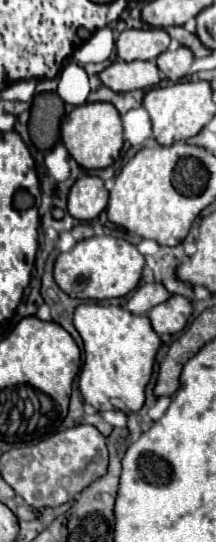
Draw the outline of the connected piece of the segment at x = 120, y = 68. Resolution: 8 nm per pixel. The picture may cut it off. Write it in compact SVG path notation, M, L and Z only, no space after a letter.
M115 61L107 69L99 73L99 79L105 87L127 93L133 89L145 89L145 87L155 87L161 81L161 73L153 61Z

